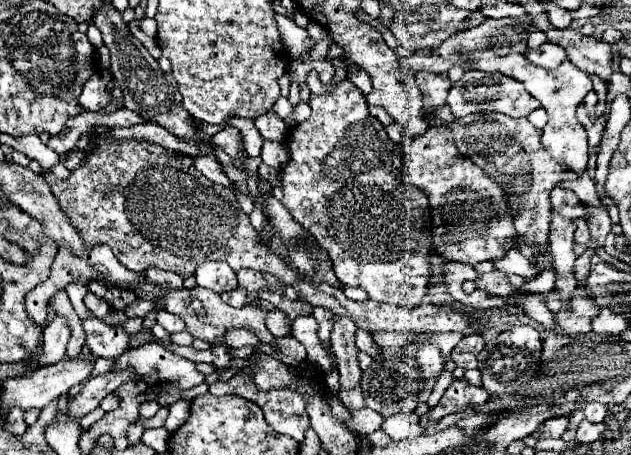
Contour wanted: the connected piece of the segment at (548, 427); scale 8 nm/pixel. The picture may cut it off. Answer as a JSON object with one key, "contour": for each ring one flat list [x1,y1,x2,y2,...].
{"contour":[[566,416,550,418,550,420,546,420,532,436,534,436,534,438,560,438,566,428,568,428,568,418,566,418]]}

